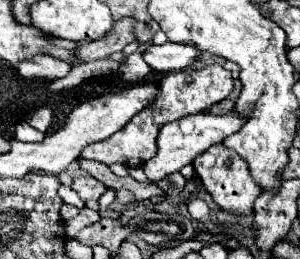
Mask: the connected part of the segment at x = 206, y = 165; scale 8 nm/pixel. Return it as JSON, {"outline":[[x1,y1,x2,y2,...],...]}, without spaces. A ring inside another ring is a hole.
{"outline":[[223,144,211,146,203,154,195,156,193,168,195,168,199,180,203,182,203,186,207,188,207,192,211,194,211,198,215,200,215,204,221,210,233,212,233,214,239,214,239,216,247,216,247,214,253,212,253,202,261,194,261,188,255,182,255,178,251,176,247,162,243,158,239,158,231,148,225,148]]}

